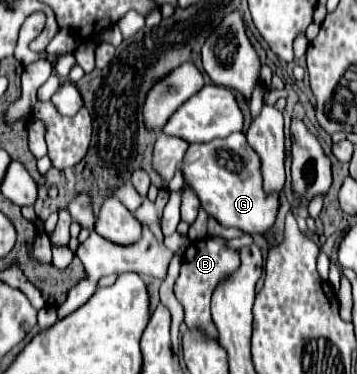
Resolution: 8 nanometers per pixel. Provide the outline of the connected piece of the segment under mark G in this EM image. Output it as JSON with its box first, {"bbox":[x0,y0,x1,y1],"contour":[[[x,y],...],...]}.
{"bbox":[181,132,279,236],"contour":[[[235,132],[235,134],[227,136],[225,140],[217,138],[207,144],[191,144],[181,168],[183,168],[183,176],[185,176],[187,184],[193,188],[193,192],[201,200],[201,206],[207,210],[207,214],[215,216],[223,226],[235,226],[247,234],[261,234],[261,236],[267,234],[275,226],[277,212],[279,212],[279,192],[267,194],[263,190],[261,160],[257,160],[257,152],[253,152],[253,148],[249,148],[249,142],[243,132]]]}

